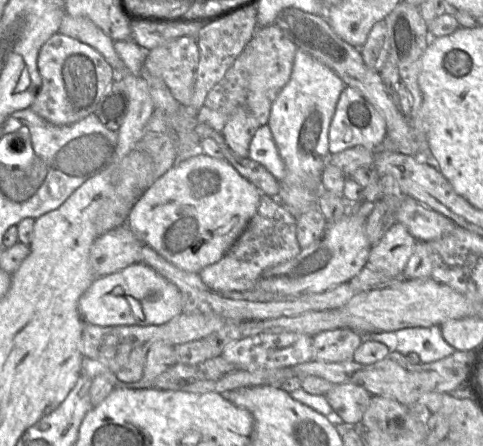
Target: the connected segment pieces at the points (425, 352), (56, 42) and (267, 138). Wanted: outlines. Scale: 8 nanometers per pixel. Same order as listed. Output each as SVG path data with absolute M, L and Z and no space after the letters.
M441 326L409 327L389 332L365 333L364 339L385 344L390 352L406 356L415 352L421 362L430 363L452 355L456 349L443 338Z
M59 32L41 47L37 68L42 85L30 108L56 126L71 125L92 114L113 83L113 70L97 50Z
M268 124L261 125L249 145L248 158L263 165L278 181L286 176L286 166Z

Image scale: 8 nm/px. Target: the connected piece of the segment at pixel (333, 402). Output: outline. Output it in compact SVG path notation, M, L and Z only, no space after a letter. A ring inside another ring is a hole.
M353 383L333 384L324 396L334 418L347 425L360 425L372 397L365 388Z

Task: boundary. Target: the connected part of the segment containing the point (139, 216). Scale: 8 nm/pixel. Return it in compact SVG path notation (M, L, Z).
M202 153L179 160L171 169L147 188L130 210L126 224L143 244L150 246L164 259L182 270L198 274L204 267L218 262L239 238L250 219L256 213L262 195L261 191L252 182L243 177L227 160L210 157Z

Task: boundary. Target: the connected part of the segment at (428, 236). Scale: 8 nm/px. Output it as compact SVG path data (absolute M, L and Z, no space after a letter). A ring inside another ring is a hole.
M412 197L402 200L396 222L404 225L416 240L425 242L440 239L456 228L452 220Z

